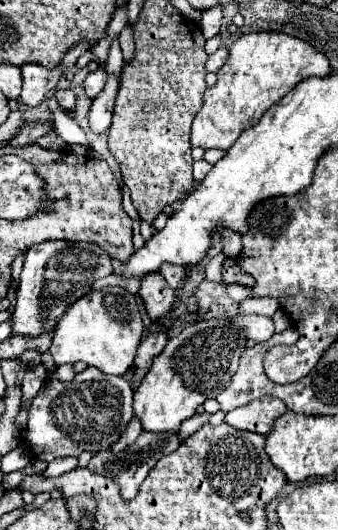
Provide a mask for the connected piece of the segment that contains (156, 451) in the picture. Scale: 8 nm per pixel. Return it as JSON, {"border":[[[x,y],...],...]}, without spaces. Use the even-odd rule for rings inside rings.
{"border":[[[143,431],[137,437],[137,441],[131,447],[127,447],[123,453],[117,453],[117,455],[111,453],[111,451],[99,451],[99,453],[95,453],[91,457],[91,461],[89,461],[89,469],[95,471],[95,473],[99,473],[99,475],[103,475],[103,477],[113,479],[121,487],[123,501],[131,501],[139,493],[139,487],[141,487],[143,479],[155,467],[155,463],[161,457],[173,453],[179,445],[181,445],[179,435],[171,435],[171,433],[145,433]]]}

